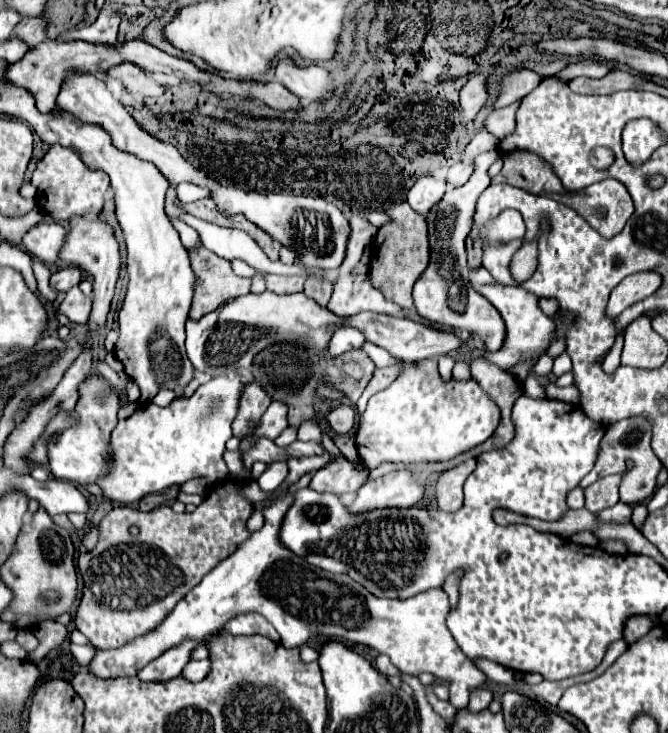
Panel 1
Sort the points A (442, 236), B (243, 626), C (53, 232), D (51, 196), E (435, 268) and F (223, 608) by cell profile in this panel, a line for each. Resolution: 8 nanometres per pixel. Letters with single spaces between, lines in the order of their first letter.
A E
B
C
D
F

